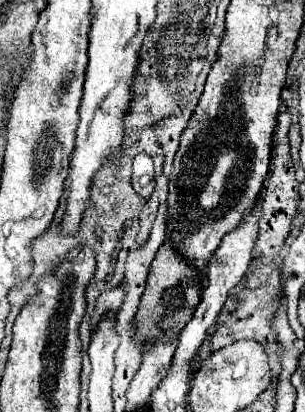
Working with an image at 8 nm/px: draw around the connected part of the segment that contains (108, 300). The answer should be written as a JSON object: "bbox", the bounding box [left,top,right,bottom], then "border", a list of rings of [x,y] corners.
{"bbox":[92,287,124,325],"border":[[[116,287],[112,291],[106,291],[104,295],[98,297],[98,305],[96,305],[96,311],[92,315],[92,323],[96,325],[100,321],[102,315],[110,313],[110,311],[118,311],[120,305],[124,301],[124,287]]]}

